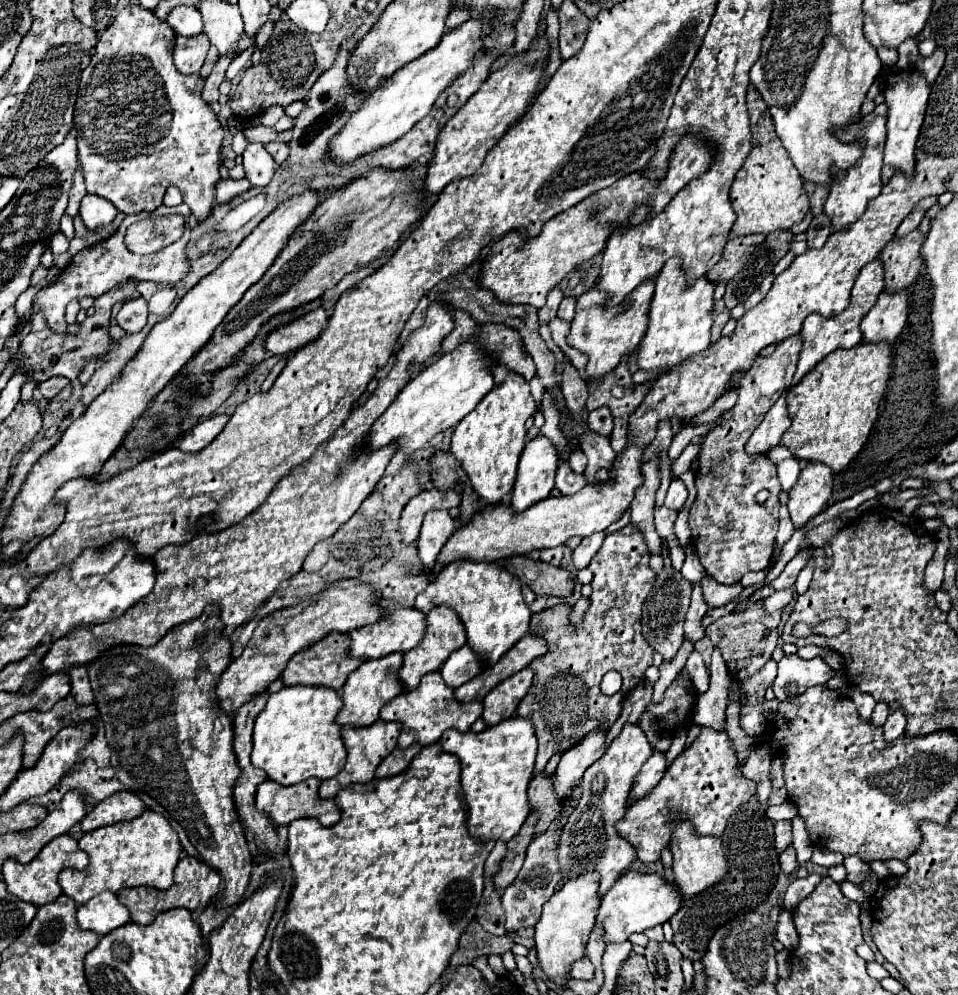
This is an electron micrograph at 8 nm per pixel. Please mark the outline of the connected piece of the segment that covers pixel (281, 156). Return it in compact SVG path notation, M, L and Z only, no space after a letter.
M281 141L270 142L270 145L268 145L268 153L274 157L276 165L282 165L284 159L289 156L289 147Z

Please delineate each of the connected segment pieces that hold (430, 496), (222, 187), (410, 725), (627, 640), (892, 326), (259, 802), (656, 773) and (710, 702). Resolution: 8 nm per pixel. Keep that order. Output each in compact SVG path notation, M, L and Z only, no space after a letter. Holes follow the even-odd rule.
M428 489L428 491L422 491L416 497L412 497L406 503L406 507L402 511L402 517L400 517L402 541L406 545L410 545L418 539L422 519L428 511L432 511L432 509L450 509L450 507L456 507L458 503L460 503L460 493L456 493L456 489L452 489L448 493L442 493L438 489Z
M220 179L216 185L216 201L218 203L228 203L232 197L238 197L242 193L246 193L252 185L248 183L248 179Z
M428 673L422 677L420 685L414 691L404 691L396 699L392 699L388 705L382 707L380 719L382 721L396 721L402 725L402 735L398 737L398 747L406 749L412 743L418 745L432 745L436 743L446 729L458 729L468 731L470 725L482 715L482 703L458 703L454 699L454 689L450 689L440 673Z
M628 523L620 531L606 535L602 547L598 549L598 553L594 555L594 559L588 565L588 569L594 573L594 579L590 583L592 595L590 595L590 609L584 613L580 625L574 625L570 621L572 607L564 605L564 603L532 615L530 629L534 635L544 637L548 651L544 655L536 657L534 661L530 661L528 669L536 671L536 677L532 679L534 681L532 689L520 701L516 715L532 721L532 725L536 729L538 757L536 757L536 765L534 765L534 775L544 771L544 767L552 755L572 749L590 731L594 731L594 729L608 731L610 725L620 717L622 699L644 679L644 671L652 665L654 649L646 643L646 639L642 637L642 629L640 629L642 605L644 605L648 593L652 591L652 583L656 579L656 575L648 567L648 559L650 559L650 555L644 545L642 533L638 531L636 525ZM606 671L618 671L622 675L622 689L616 695L604 695L600 691L600 681Z
M906 291L888 295L880 293L878 303L862 319L860 331L866 343L894 343L908 319L908 299Z
M316 777L306 779L302 783L296 783L292 787L284 787L284 785L278 785L274 781L264 781L256 793L256 809L266 813L268 819L276 825L288 825L290 821L302 819L302 817L314 817L324 827L336 825L340 821L340 811L332 799L318 797L318 785L320 785L320 779L316 779Z
M654 751L652 757L644 763L644 767L640 769L640 773L638 773L638 777L636 777L630 805L632 805L636 799L644 797L644 795L648 793L648 789L652 789L652 785L656 785L656 783L664 777L664 771L666 771L666 753Z
M716 649L712 653L712 663L710 663L710 689L698 695L698 701L696 701L696 711L694 711L696 725L706 725L712 729L720 729L724 725L730 683L732 683L732 677L724 665L720 651Z

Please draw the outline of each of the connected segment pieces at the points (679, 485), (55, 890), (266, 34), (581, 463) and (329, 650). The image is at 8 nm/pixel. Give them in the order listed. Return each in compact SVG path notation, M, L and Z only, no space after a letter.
M674 479L674 481L670 483L668 493L666 493L666 501L664 501L664 505L666 505L668 509L680 511L682 505L684 505L684 501L686 501L686 497L688 497L688 491L686 491L684 483L682 483L680 479Z
M66 833L44 845L44 849L36 855L36 861L30 861L28 865L20 865L20 861L6 861L2 869L2 879L8 885L8 891L32 905L44 905L54 901L62 893L62 887L58 885L58 873L68 865L74 869L86 869L88 865L88 855L76 849L78 849L76 839L70 833Z
M267 21L259 30L255 36L255 41L260 50L268 44L270 37L274 31L275 23Z
M580 451L580 453L570 453L568 465L570 465L576 473L584 473L584 469L586 469L586 455L584 455L582 451Z
M330 633L328 637L324 637L324 641L316 641L316 645L310 645L308 653L296 653L296 657L292 657L292 661L288 661L280 679L286 687L322 685L322 687L330 687L330 689L340 691L346 677L362 663L360 659L348 657L346 649L348 649L348 637L344 637L342 633Z

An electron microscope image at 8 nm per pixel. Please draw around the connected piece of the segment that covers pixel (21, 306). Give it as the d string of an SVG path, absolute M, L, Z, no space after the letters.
M47 279L41 281L36 285L36 287L30 287L28 291L25 291L18 297L18 303L16 303L16 315L18 315L18 321L26 321L26 319L30 319L30 315L32 315L32 305L33 299L36 293L43 289L47 285Z

